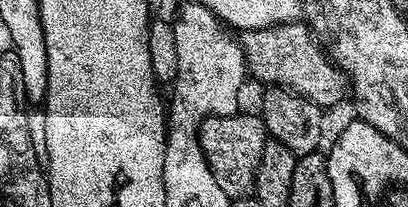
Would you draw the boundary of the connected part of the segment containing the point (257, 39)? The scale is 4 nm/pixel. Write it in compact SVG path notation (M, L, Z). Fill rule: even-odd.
M306 22L275 24L269 28L253 28L244 30L241 35L243 56L247 62L250 78L260 79L263 85L283 87L286 91L297 93L324 109L335 107L343 98L349 95L349 80L341 68L327 56L327 52L319 46L318 39L311 34L310 26Z

